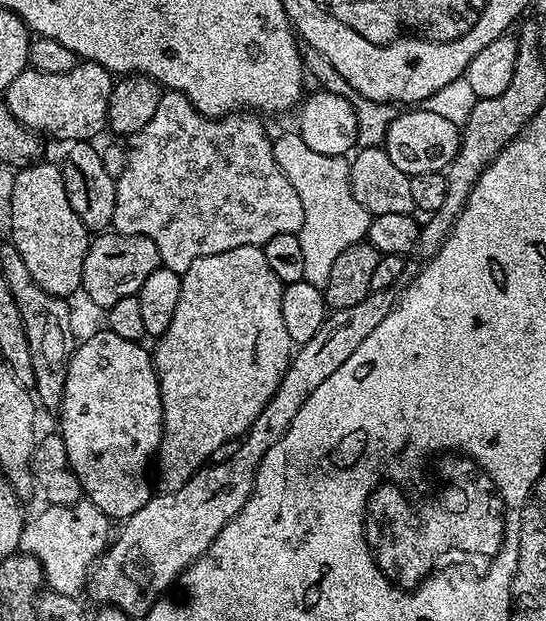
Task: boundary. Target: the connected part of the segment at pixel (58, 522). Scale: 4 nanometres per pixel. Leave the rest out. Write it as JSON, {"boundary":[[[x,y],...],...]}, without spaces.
{"boundary":[[[86,498],[73,505],[49,504],[45,508],[41,514],[24,523],[18,551],[33,555],[41,563],[48,589],[61,595],[80,597],[88,587],[90,573],[99,555],[109,544],[111,520]]]}

